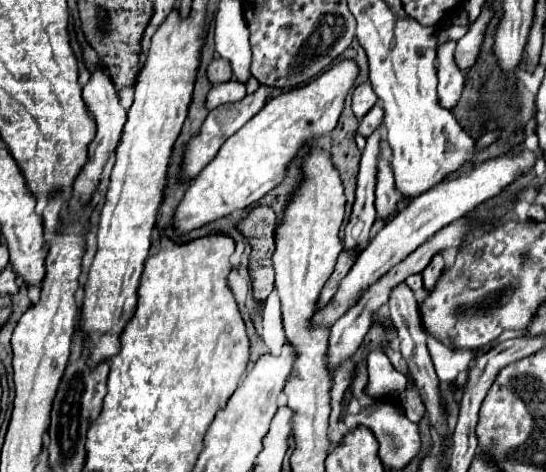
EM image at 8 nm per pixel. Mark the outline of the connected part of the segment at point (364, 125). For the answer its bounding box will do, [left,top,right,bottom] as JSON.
[356,106,384,138]

